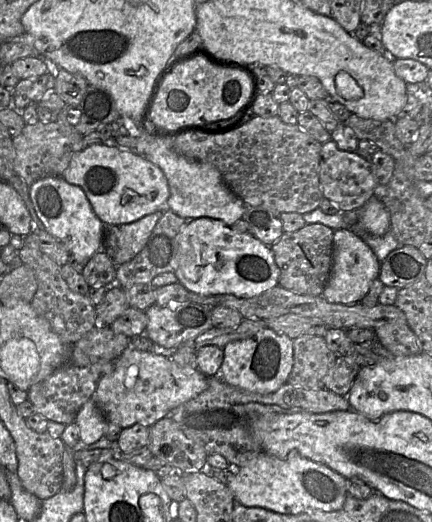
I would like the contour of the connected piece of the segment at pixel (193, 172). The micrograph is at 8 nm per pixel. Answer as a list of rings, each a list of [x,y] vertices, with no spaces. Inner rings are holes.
[[[145,135],[136,144],[139,156],[157,165],[165,174],[170,196],[165,208],[184,219],[212,218],[232,226],[242,219],[245,203],[225,183],[221,173],[211,164],[191,160],[173,149],[173,141],[155,139]]]

